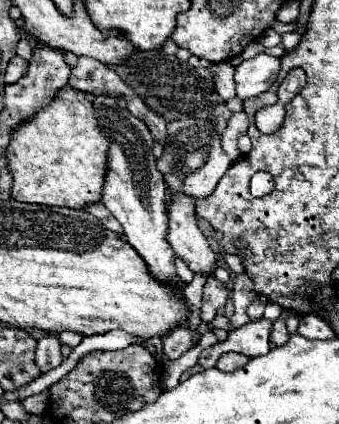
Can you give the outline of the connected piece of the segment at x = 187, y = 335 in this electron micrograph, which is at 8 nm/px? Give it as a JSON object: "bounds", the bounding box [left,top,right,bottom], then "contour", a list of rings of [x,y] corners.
{"bounds":[164,323,208,359],"contour":[[[202,323],[196,331],[194,329],[188,329],[188,327],[176,327],[174,331],[170,331],[168,335],[164,335],[164,355],[166,359],[178,359],[182,353],[186,353],[190,347],[198,345],[202,333],[208,329],[206,323]]]}

